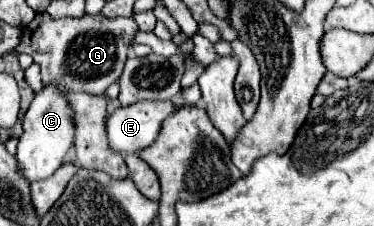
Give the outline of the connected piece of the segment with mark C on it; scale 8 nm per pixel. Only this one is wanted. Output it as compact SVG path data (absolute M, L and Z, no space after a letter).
M43 85L43 89L35 93L23 117L23 135L17 147L17 161L21 173L29 181L49 177L51 173L55 173L55 169L59 169L73 141L75 141L75 111L71 109L67 91L61 89L59 85Z

